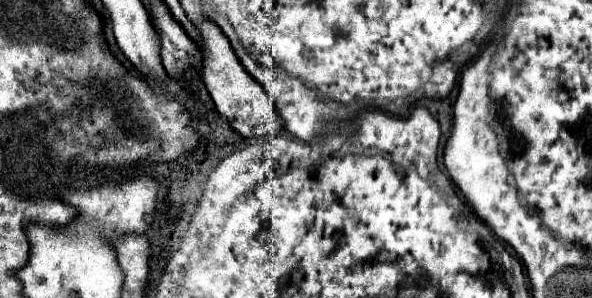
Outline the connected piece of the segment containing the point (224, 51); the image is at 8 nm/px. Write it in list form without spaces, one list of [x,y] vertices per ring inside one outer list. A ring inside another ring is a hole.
[[[202,21],[198,33],[204,41],[204,49],[202,49],[204,83],[212,101],[216,103],[218,113],[224,119],[228,119],[230,127],[238,131],[242,137],[278,135],[282,131],[282,121],[280,115],[276,113],[276,103],[272,101],[272,97],[268,97],[268,93],[264,93],[264,87],[244,71],[224,33],[212,21]]]

